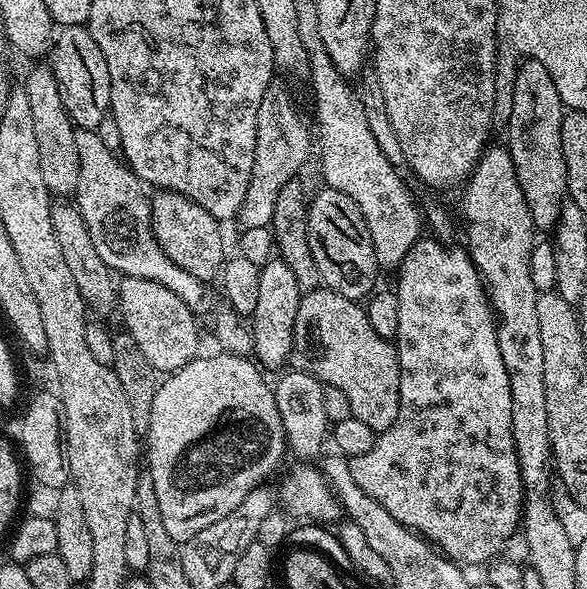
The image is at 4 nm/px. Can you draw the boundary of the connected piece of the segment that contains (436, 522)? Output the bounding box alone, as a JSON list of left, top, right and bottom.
[349,237,524,565]

